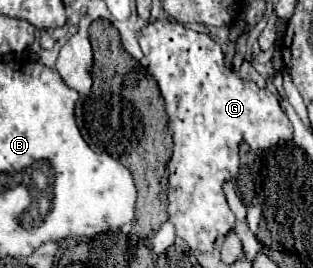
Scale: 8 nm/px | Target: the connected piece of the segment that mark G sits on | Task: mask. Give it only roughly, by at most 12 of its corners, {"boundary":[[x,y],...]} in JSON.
{"boundary":[[138,32],[174,148],[168,220],[210,252],[238,144],[292,140],[278,98],[208,34]]}

